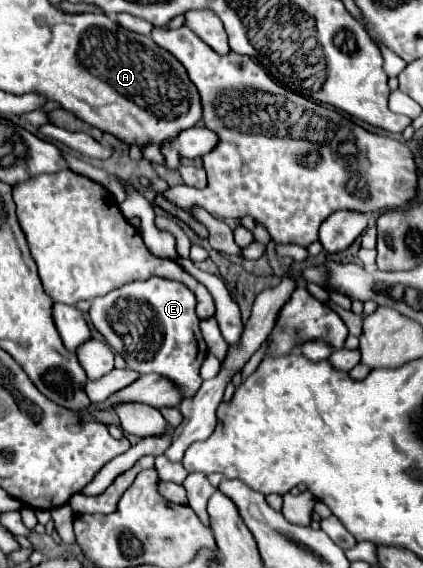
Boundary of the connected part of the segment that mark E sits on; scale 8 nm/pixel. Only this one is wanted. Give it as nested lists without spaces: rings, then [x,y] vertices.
[[[152,276],[148,280],[126,282],[106,296],[94,298],[90,320],[106,338],[108,346],[122,354],[128,368],[148,374],[156,372],[178,384],[182,394],[194,396],[202,384],[200,366],[208,354],[200,334],[200,318],[194,312],[194,292],[176,280]]]

